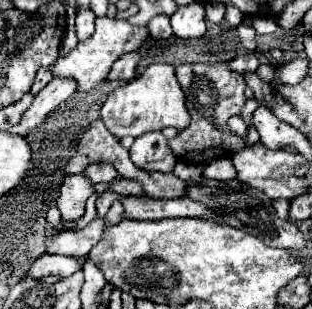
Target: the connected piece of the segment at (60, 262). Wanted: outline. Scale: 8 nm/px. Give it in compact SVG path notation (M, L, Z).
M45 253L41 255L33 265L31 269L23 275L23 279L35 279L35 281L41 281L43 277L47 275L61 275L61 277L69 277L73 273L77 273L81 269L81 265L73 259L73 257L63 257L63 255L51 255L51 253Z

